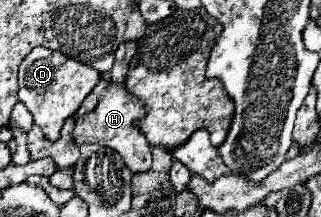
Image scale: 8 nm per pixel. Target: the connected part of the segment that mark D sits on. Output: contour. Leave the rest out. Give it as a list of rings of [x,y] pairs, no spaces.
[[[42,46],[34,48],[18,70],[18,100],[24,102],[28,112],[34,116],[34,124],[40,126],[44,136],[48,140],[58,140],[62,124],[68,116],[74,116],[74,112],[80,108],[84,98],[92,92],[96,82],[100,80],[100,74],[86,64],[76,62],[74,58],[68,58],[56,50],[46,50]]]

